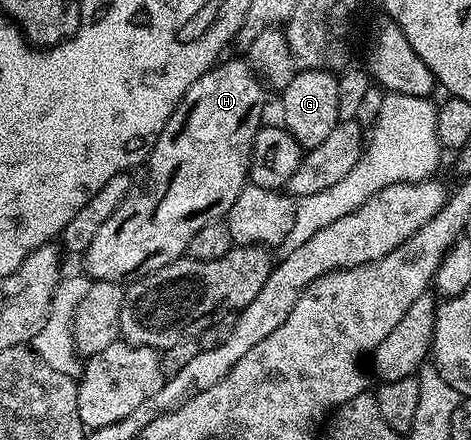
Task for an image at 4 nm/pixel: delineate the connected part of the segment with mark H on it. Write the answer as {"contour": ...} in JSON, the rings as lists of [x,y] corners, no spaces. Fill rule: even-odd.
{"contour":[[[242,57],[239,58],[232,62],[220,61],[193,80],[189,92],[185,92],[173,116],[169,116],[169,124],[165,124],[157,144],[147,157],[143,179],[140,182],[138,179],[137,185],[127,193],[127,199],[117,212],[113,212],[113,216],[109,216],[109,220],[105,220],[105,224],[101,224],[97,236],[93,236],[93,244],[89,244],[85,270],[94,281],[123,284],[136,276],[165,268],[187,254],[188,244],[205,224],[226,219],[229,208],[233,208],[233,200],[241,196],[243,187],[249,182],[247,169],[253,140],[264,121],[265,86],[260,75]]]}

